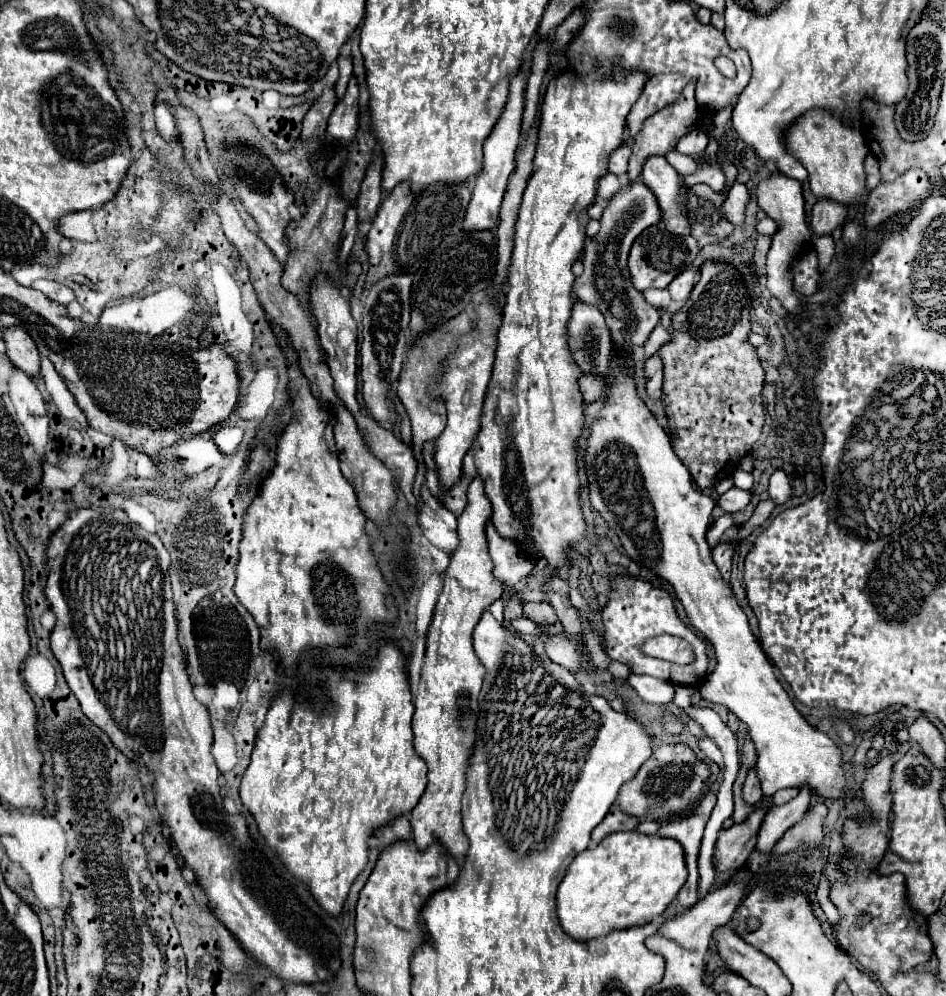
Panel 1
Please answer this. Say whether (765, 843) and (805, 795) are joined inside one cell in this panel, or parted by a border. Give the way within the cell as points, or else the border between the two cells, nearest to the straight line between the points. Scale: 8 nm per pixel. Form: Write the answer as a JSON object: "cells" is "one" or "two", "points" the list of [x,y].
{"cells":"one","points":[[787,822]]}

